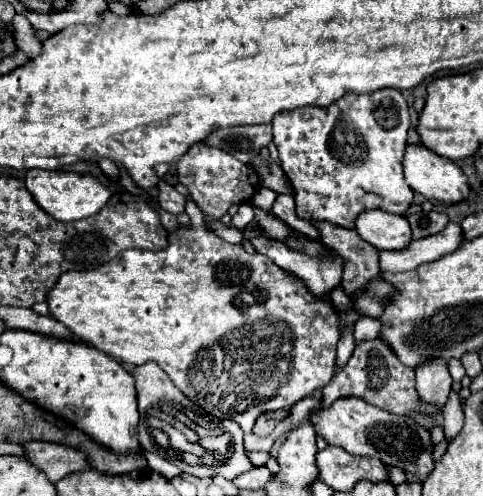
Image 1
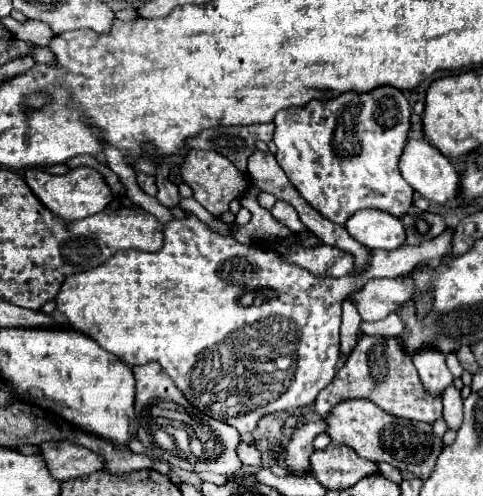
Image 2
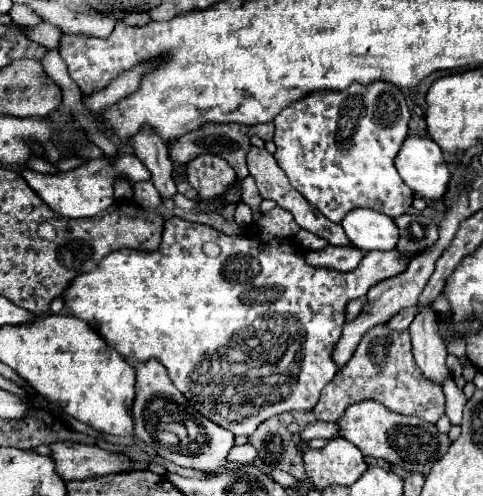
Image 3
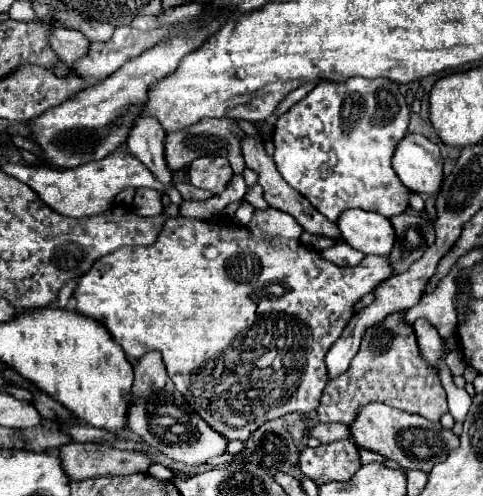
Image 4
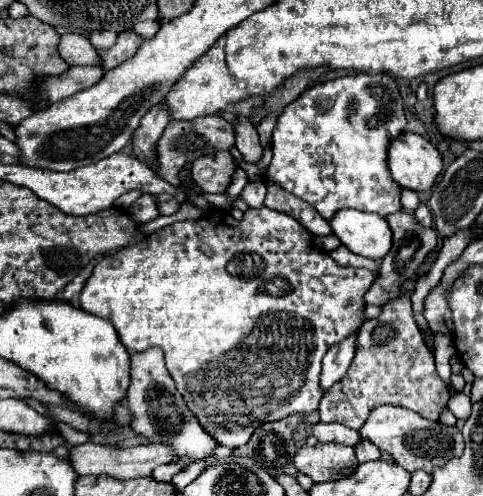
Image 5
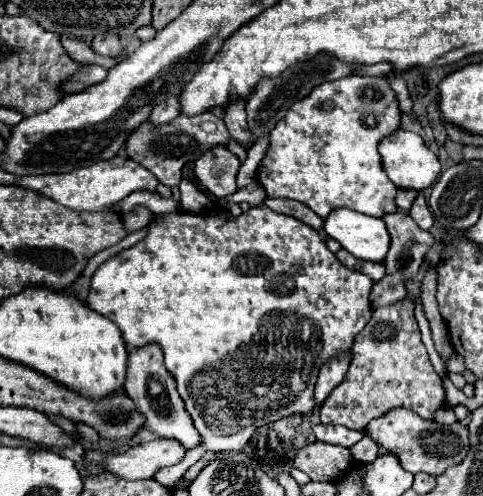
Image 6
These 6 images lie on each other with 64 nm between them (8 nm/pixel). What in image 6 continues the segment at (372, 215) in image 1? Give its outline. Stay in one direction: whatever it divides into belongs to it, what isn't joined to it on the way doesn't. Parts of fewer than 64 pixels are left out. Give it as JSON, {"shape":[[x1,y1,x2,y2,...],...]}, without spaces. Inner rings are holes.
{"shape":[[338,208,332,212,332,216,324,220,324,232,362,260,384,262,390,248,390,236,384,220,350,208]]}

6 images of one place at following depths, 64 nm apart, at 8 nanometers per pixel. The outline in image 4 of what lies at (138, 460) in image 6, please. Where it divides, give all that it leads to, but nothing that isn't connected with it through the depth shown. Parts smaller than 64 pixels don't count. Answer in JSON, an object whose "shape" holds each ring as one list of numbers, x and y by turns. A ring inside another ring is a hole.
{"shape":[[70,442,60,446,60,462,70,480,146,472,152,464,148,454,116,450,112,446,92,442]]}

